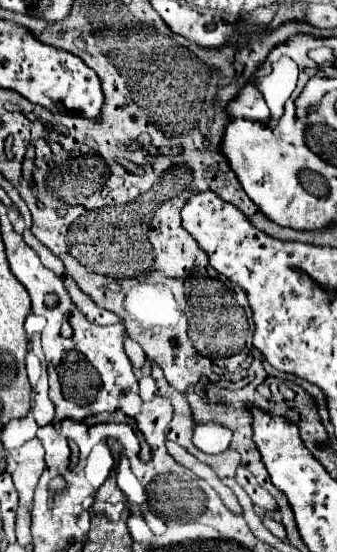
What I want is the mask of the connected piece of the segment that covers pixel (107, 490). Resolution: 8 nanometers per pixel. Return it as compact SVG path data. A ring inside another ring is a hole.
M109 479L103 487L101 487L101 491L97 493L97 497L95 499L99 499L99 501L111 501L111 503L115 503L117 499L121 499L123 501L123 493L115 487L115 481L113 479Z

